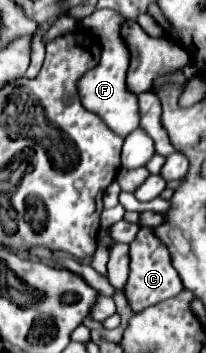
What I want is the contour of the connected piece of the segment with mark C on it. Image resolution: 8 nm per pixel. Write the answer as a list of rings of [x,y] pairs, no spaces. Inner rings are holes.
[[[148,226],[140,228],[134,242],[130,244],[130,276],[128,276],[128,284],[124,286],[124,290],[126,290],[126,298],[134,312],[140,312],[166,298],[178,296],[182,290],[180,276],[176,268],[172,266],[172,258],[170,258],[166,244]]]

